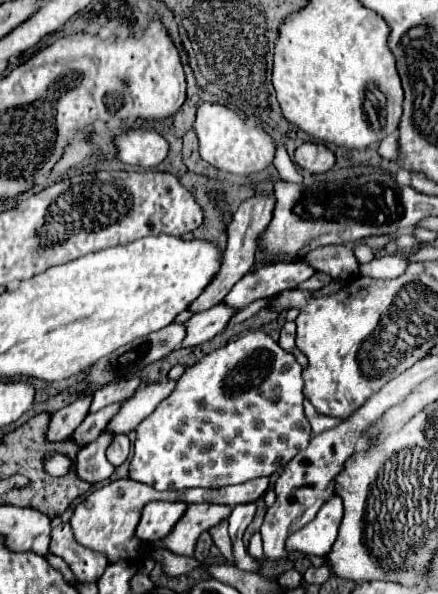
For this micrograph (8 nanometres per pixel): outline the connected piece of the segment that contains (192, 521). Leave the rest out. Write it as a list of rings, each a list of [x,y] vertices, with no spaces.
[[[189,504],[181,520],[175,524],[175,528],[159,542],[155,542],[157,548],[167,548],[173,554],[185,554],[193,556],[195,542],[203,530],[209,530],[211,526],[219,524],[231,514],[231,506],[223,504]]]

